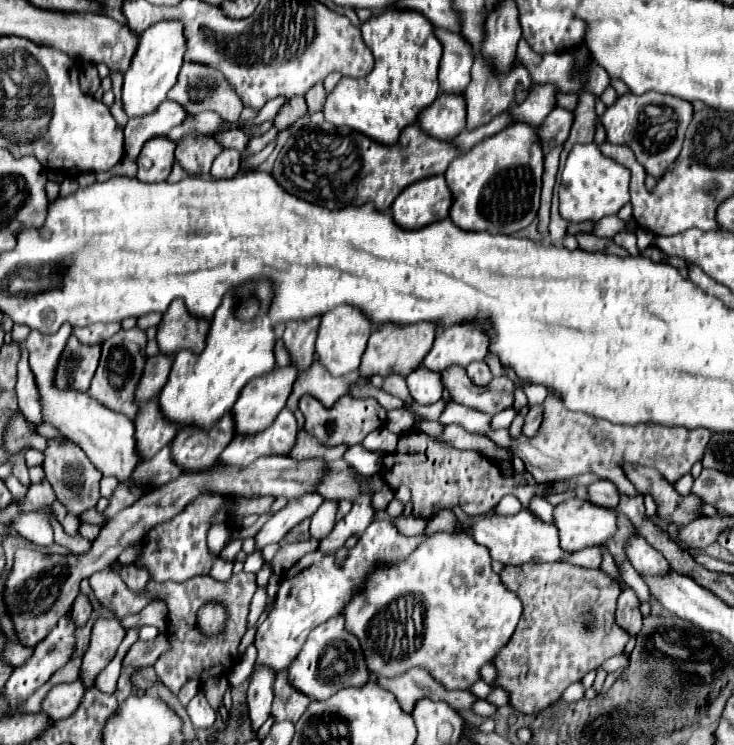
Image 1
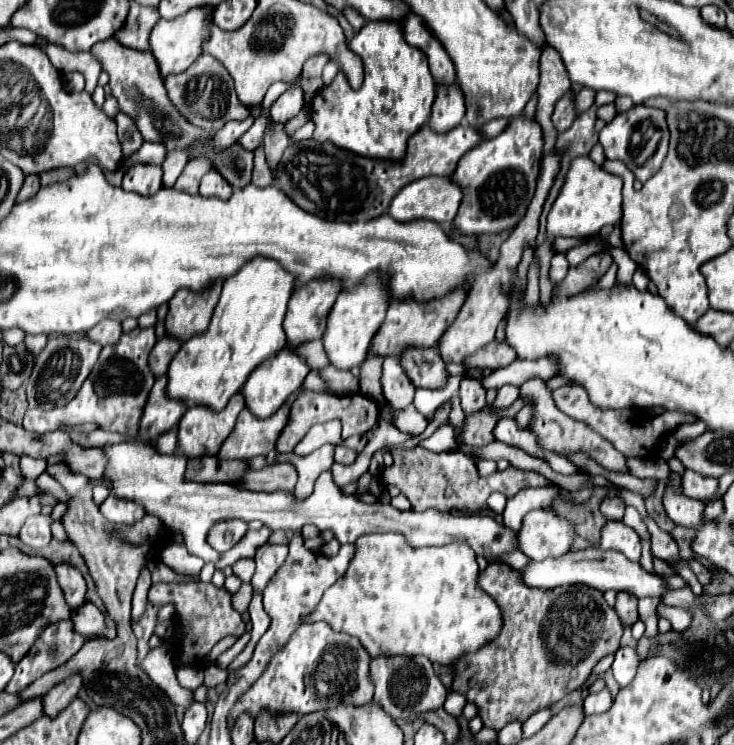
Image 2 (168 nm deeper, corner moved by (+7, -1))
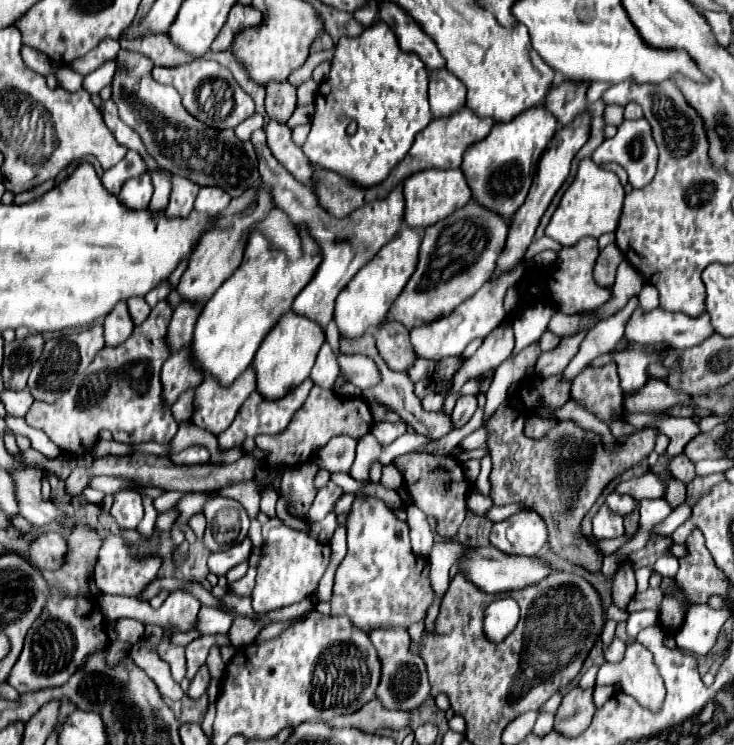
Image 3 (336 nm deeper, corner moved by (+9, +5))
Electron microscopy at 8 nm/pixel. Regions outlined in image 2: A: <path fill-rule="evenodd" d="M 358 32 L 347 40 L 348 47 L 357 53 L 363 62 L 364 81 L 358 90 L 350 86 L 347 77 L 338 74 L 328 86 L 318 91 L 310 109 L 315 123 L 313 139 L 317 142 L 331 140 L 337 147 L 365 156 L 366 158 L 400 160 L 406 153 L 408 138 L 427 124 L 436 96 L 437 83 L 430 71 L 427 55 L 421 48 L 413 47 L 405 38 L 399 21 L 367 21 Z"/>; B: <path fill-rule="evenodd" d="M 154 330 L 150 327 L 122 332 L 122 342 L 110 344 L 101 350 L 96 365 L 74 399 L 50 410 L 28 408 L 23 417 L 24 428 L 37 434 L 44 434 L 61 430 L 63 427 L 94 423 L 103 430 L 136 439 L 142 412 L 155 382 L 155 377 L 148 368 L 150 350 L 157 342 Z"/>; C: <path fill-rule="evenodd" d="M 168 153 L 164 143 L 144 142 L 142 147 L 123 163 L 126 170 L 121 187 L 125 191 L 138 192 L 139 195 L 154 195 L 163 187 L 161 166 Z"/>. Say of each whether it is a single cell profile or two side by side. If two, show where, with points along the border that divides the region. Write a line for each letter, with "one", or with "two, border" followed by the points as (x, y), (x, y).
A: one
B: one
C: two, border (161, 165), (150, 162), (136, 162), (126, 169)

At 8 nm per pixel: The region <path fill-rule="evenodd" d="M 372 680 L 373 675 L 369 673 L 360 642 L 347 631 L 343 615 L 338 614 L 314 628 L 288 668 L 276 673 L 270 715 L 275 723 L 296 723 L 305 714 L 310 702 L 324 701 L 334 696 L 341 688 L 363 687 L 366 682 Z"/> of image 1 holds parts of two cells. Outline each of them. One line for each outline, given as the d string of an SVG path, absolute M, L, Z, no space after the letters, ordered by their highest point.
M342 614L329 618L314 628L308 634L299 654L286 669L289 685L293 685L295 690L305 694L312 701L324 701L334 696L341 688L363 687L366 682L373 680L360 642L345 628Z
M287 669L276 673L273 683L274 700L270 715L275 723L288 721L296 723L305 714L311 699L289 685Z

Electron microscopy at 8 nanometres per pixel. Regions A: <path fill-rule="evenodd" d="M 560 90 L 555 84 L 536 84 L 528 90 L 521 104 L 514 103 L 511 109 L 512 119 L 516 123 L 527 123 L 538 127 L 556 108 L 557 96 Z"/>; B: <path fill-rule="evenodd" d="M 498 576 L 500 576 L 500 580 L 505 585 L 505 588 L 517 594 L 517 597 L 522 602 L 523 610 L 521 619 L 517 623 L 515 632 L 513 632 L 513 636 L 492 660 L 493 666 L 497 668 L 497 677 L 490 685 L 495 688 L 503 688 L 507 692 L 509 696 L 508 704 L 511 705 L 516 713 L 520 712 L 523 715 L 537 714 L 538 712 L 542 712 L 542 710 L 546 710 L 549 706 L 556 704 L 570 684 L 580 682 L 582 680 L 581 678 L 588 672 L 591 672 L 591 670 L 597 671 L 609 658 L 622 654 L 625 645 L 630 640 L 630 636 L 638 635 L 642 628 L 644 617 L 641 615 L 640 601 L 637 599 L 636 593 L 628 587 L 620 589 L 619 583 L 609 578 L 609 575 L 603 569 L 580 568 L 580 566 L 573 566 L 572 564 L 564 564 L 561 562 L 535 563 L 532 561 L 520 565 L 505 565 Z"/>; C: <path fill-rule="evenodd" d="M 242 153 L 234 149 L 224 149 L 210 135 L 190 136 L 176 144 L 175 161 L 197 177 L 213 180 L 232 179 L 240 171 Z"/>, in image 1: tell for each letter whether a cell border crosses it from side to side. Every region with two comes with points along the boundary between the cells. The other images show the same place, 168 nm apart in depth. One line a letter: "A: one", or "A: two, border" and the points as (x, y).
A: one
B: two, border (620, 589), (615, 602), (615, 620), (630, 635)
C: two, border (224, 149), (212, 161), (209, 176)

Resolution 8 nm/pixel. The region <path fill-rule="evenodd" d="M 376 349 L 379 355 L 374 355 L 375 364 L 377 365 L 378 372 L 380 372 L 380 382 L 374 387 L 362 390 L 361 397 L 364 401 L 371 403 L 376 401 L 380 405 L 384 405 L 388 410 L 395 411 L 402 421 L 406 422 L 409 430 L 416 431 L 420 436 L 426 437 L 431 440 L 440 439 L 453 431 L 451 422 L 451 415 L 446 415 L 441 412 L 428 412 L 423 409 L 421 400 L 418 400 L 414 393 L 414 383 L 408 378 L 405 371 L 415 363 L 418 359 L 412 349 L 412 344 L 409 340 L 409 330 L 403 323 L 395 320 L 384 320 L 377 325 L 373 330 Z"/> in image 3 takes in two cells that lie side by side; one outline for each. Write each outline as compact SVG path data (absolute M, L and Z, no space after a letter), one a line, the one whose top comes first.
M386 317L373 334L380 357L392 371L404 373L418 360L409 340L409 330L403 323Z
M374 355L373 362L375 362L378 372L380 372L380 382L374 385L374 387L362 390L361 397L363 397L364 401L368 403L376 401L380 403L380 405L387 407L388 410L395 411L395 413L400 415L401 420L406 422L406 426L409 430L416 431L420 436L428 439L440 439L440 437L444 437L444 435L453 431L451 415L446 415L441 412L428 412L423 409L421 400L418 400L418 397L416 397L414 393L415 384L408 378L408 374L389 369L380 355Z

